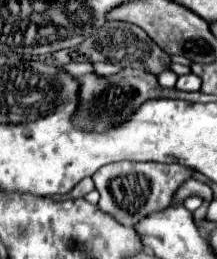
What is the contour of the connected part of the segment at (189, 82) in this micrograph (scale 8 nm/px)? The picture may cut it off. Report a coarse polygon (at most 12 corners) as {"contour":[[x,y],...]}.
{"contour":[[194,73],[178,77],[180,91],[198,91],[200,79]]}

